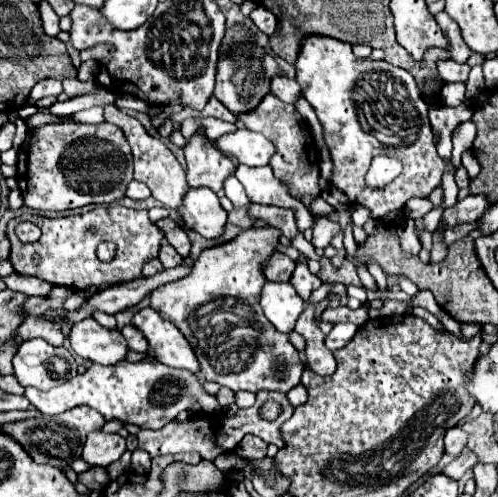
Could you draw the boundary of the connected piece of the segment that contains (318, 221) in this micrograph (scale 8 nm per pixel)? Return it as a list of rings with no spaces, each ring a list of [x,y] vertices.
[[[313,214],[315,226],[313,226],[313,246],[315,248],[327,248],[329,242],[333,240],[333,236],[337,236],[341,232],[341,224],[333,222],[327,216],[321,214]]]

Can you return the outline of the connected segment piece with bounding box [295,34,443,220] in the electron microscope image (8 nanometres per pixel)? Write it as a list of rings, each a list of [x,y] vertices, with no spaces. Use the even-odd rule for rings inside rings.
[[[309,34],[301,40],[299,56],[295,60],[295,80],[301,86],[303,98],[313,106],[319,122],[323,124],[325,142],[331,150],[335,170],[333,180],[337,188],[343,188],[349,196],[351,204],[363,204],[371,210],[375,220],[381,220],[387,212],[399,210],[405,206],[409,198],[423,198],[427,196],[437,184],[441,184],[443,176],[443,160],[439,158],[431,134],[431,124],[427,118],[429,106],[423,102],[415,78],[393,64],[385,64],[385,60],[369,60],[369,58],[357,58],[347,42],[341,42],[337,38]],[[387,154],[391,158],[397,158],[403,162],[403,176],[393,180],[383,190],[373,190],[363,182],[365,172],[369,170],[369,164],[375,156]]]

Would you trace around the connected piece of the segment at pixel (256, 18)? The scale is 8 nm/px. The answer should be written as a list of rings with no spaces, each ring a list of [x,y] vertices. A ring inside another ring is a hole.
[[[257,6],[249,15],[253,24],[267,36],[273,36],[277,28],[277,18],[264,6]]]

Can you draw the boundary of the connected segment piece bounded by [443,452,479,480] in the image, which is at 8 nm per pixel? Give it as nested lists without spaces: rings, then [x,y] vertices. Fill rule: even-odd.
[[[475,452],[469,454],[461,454],[459,458],[455,458],[443,472],[455,480],[459,480],[463,476],[463,472],[467,472],[469,468],[473,468],[475,464],[479,464],[479,456]]]

